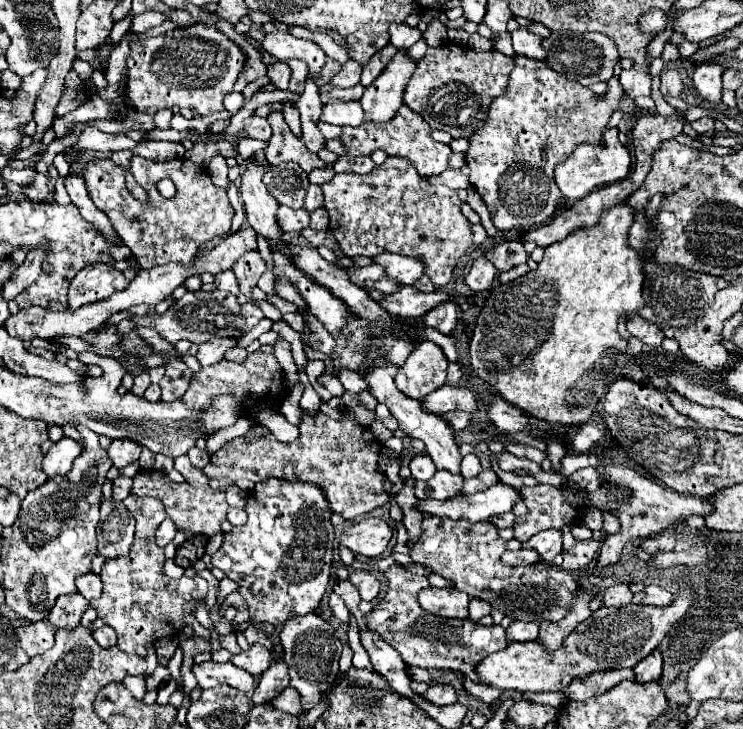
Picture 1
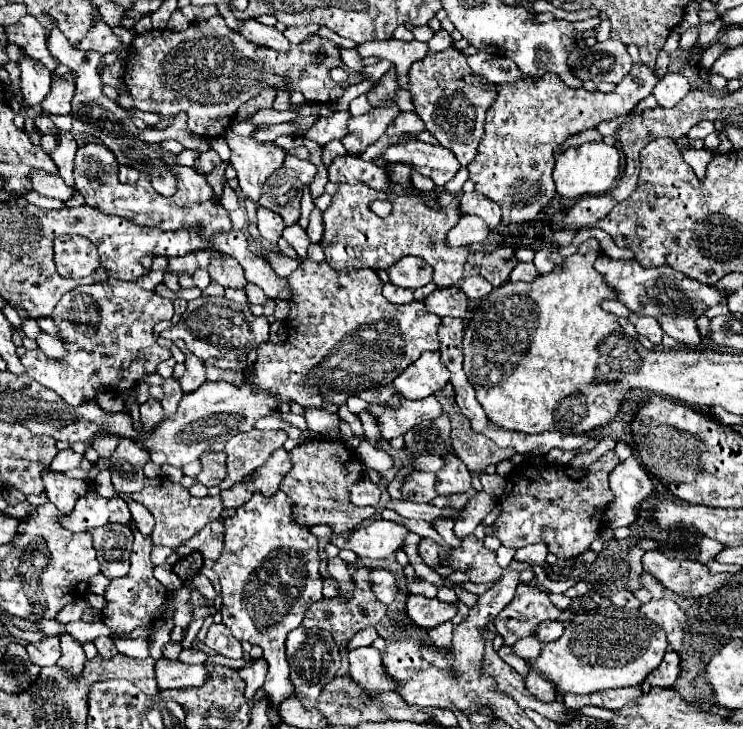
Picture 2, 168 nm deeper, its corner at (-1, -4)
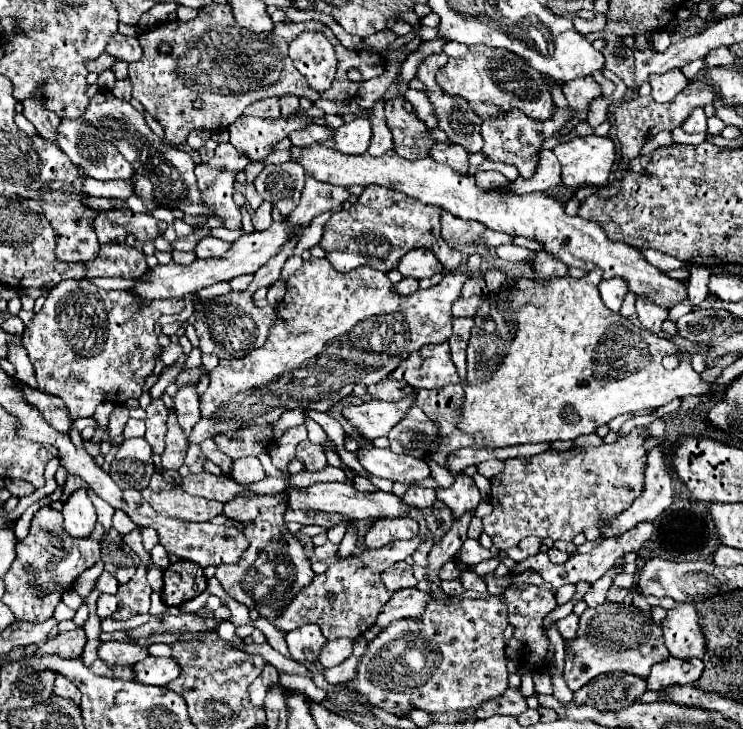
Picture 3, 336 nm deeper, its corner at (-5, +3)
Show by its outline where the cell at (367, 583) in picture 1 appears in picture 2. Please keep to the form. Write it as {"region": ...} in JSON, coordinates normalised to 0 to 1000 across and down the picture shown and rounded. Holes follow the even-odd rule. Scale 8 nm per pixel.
{"region":[[[501,781],[498,797],[501,797],[501,811],[503,811],[506,822],[514,824],[517,830],[525,830],[536,811],[536,800],[533,800],[530,789],[520,781]]]}

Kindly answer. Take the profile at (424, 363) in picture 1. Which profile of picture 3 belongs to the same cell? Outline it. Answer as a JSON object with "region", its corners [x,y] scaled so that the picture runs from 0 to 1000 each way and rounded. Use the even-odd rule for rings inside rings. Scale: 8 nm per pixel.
{"region":[[[603,469],[568,475],[563,483],[555,483],[546,494],[541,494],[522,519],[544,521],[557,535],[619,527],[619,516],[606,491]]]}

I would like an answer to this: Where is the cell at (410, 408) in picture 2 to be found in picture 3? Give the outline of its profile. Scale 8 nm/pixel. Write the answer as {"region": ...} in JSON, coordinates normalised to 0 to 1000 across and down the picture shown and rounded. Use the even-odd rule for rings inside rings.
{"region":[[[555,538],[552,543],[541,546],[538,551],[517,551],[517,549],[498,549],[490,551],[487,557],[474,557],[474,554],[463,554],[460,560],[460,571],[474,582],[474,587],[479,590],[479,595],[487,604],[503,604],[509,598],[520,598],[525,593],[525,587],[530,582],[536,582],[536,576],[541,576],[541,568],[546,568],[546,560],[557,557],[557,543],[560,538]]]}

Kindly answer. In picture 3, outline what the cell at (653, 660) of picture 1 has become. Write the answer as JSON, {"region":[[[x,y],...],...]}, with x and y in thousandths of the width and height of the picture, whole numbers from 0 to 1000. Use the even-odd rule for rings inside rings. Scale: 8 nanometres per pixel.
{"region":[[[902,900],[899,905],[880,911],[875,927],[869,930],[875,947],[896,947],[899,941],[926,941],[945,927],[945,905],[913,905]]]}

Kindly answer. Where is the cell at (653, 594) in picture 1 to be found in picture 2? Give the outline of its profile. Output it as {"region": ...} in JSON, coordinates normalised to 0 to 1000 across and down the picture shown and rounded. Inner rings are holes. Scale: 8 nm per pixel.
{"region":[[[899,819],[878,822],[872,827],[861,830],[861,841],[867,841],[872,849],[883,852],[896,863],[902,890],[915,893],[918,890],[918,868],[923,860],[923,841]]]}

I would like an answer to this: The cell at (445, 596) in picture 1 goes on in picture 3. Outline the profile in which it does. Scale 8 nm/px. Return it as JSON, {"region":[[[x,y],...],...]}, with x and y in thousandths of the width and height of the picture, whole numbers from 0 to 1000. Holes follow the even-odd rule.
{"region":[[[546,807],[546,809],[530,812],[528,820],[522,823],[522,829],[509,842],[506,859],[509,861],[520,861],[528,850],[565,845],[571,840],[571,831],[573,831],[576,820],[579,818],[571,815],[571,812],[565,812],[563,807]]]}

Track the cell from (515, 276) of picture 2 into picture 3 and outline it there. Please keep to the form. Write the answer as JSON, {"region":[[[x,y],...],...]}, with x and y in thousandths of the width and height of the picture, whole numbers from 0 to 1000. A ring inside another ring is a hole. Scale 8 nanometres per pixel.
{"region":[[[724,346],[716,357],[716,370],[727,381],[754,381],[764,376],[764,365],[754,357],[746,357],[743,351],[735,351],[732,346]]]}

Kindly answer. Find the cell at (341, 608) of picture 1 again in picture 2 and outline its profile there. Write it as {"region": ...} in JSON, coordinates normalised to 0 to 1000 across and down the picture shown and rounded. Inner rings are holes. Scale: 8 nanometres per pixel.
{"region":[[[479,888],[471,893],[468,904],[474,931],[490,940],[495,948],[530,948],[538,940],[530,929],[520,923],[514,898],[503,888]]]}

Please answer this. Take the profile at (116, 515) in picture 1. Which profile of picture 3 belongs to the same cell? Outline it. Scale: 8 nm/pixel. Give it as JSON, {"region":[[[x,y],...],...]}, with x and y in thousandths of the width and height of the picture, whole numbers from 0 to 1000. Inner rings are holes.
{"region":[[[153,724],[148,727],[145,738],[137,743],[137,763],[143,782],[162,798],[170,801],[183,779],[188,776],[188,765],[164,743],[164,733],[159,733]]]}

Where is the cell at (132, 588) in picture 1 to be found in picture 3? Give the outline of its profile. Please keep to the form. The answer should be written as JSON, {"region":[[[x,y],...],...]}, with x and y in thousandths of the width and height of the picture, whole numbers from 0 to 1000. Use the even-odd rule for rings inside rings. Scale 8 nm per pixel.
{"region":[[[188,774],[180,793],[172,801],[164,801],[159,807],[159,820],[164,823],[164,834],[156,840],[156,850],[172,850],[183,842],[197,842],[202,837],[202,815],[205,807],[197,796],[197,779]]]}

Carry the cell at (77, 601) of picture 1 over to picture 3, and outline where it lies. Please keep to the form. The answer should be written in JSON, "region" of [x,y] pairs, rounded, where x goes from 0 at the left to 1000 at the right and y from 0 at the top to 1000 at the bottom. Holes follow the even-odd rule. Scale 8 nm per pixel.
{"region":[[[75,927],[75,941],[73,941],[73,952],[97,960],[102,968],[108,968],[108,949],[105,944],[100,944],[100,938],[94,938],[94,933]]]}

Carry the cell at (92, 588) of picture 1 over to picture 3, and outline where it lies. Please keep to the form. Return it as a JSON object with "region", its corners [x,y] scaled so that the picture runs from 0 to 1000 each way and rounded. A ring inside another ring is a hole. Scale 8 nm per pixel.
{"region":[[[135,815],[135,820],[132,820],[132,845],[135,845],[135,850],[148,848],[159,834],[162,834],[162,820],[159,818]]]}

